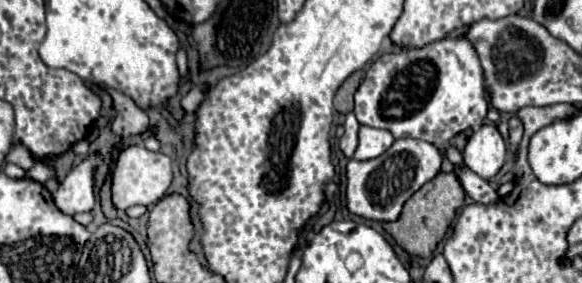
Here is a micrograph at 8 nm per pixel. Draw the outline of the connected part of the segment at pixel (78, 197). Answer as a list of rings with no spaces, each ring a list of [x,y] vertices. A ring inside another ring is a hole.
[[[97,154],[89,156],[83,160],[79,166],[75,166],[65,180],[59,184],[57,192],[53,194],[55,206],[63,214],[77,214],[77,212],[89,212],[95,204],[95,194],[93,194],[93,170],[101,162]]]

